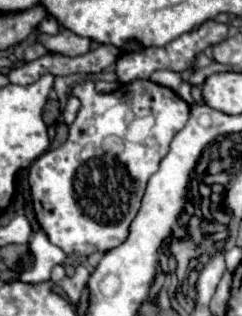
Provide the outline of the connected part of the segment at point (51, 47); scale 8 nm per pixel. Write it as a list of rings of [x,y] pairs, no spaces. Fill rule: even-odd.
[[[60,28],[60,32],[54,36],[38,34],[38,42],[44,44],[48,48],[48,52],[56,52],[56,54],[64,54],[64,56],[82,56],[90,50],[90,44],[92,44],[90,38],[82,38],[74,32],[70,32],[68,28]]]

